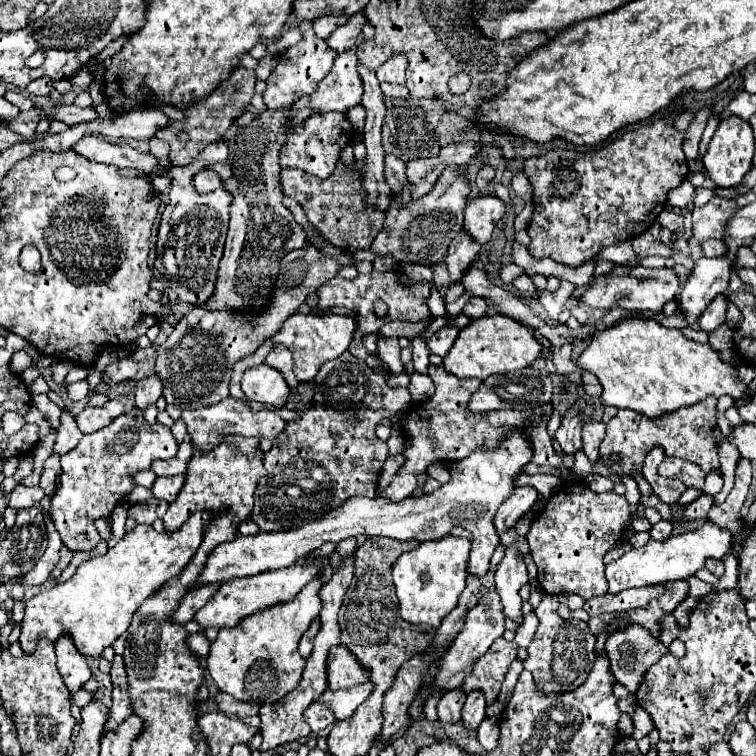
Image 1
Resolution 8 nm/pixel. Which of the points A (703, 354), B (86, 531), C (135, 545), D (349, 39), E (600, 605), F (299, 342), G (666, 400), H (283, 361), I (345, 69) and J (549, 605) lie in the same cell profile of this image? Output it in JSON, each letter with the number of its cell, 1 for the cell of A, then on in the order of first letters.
{"A":1,"B":2,"C":3,"D":4,"E":5,"F":6,"G":1,"H":7,"I":8,"J":9}

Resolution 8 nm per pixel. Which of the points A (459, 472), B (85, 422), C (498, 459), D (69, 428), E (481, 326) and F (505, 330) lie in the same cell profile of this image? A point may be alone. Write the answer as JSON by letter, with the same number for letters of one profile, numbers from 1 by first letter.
{"A":1,"B":2,"C":1,"D":3,"E":4,"F":4}

